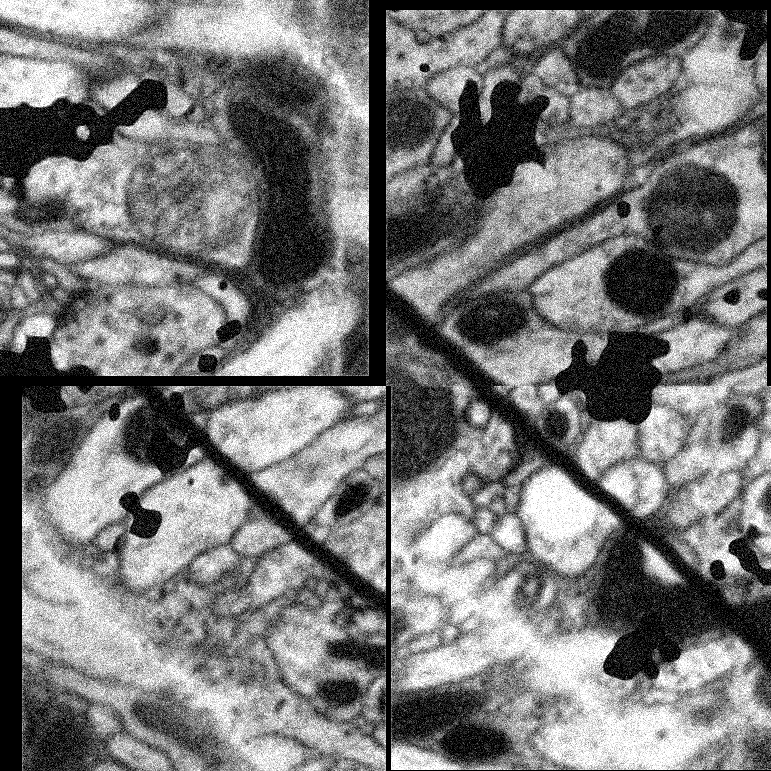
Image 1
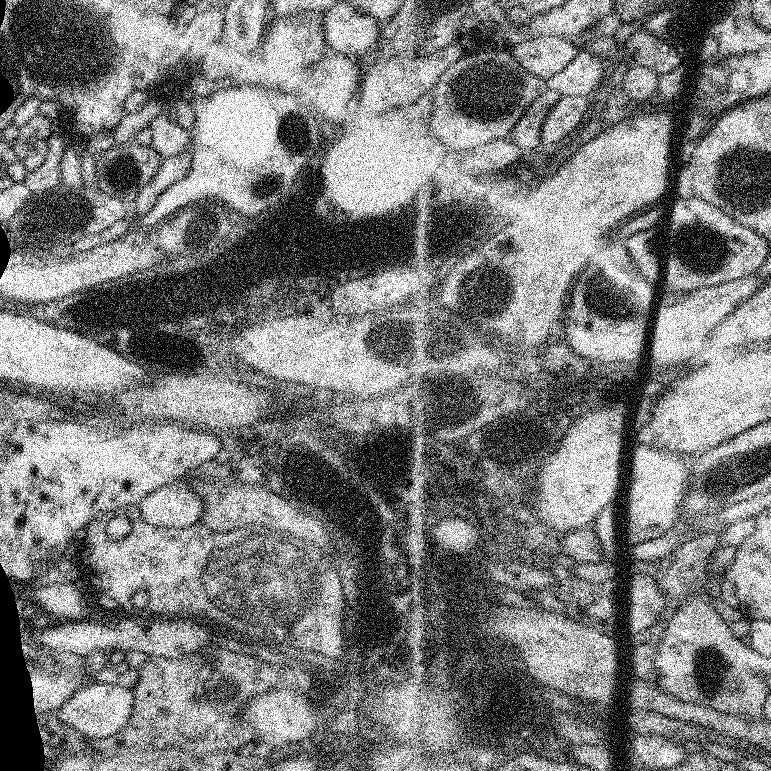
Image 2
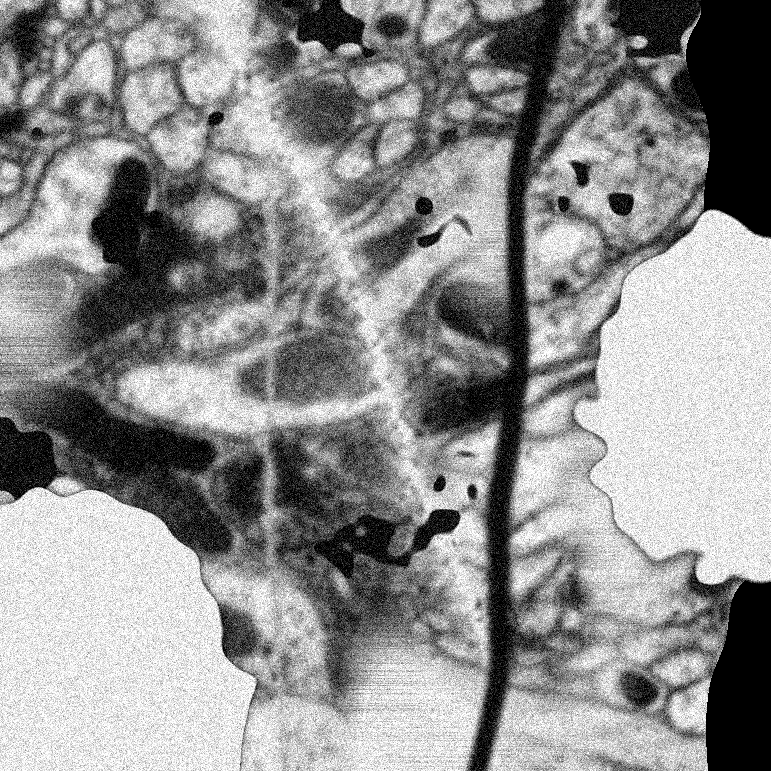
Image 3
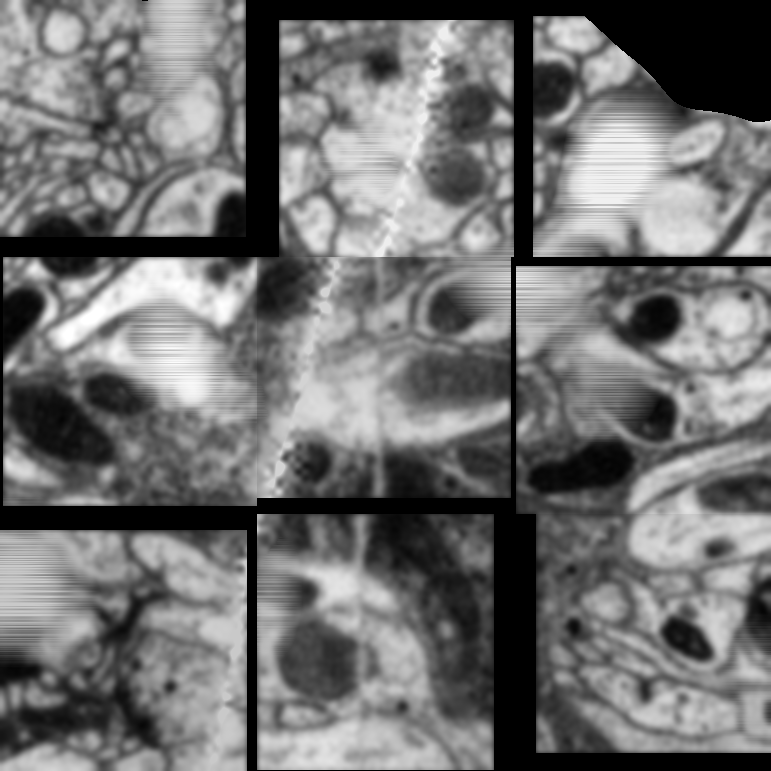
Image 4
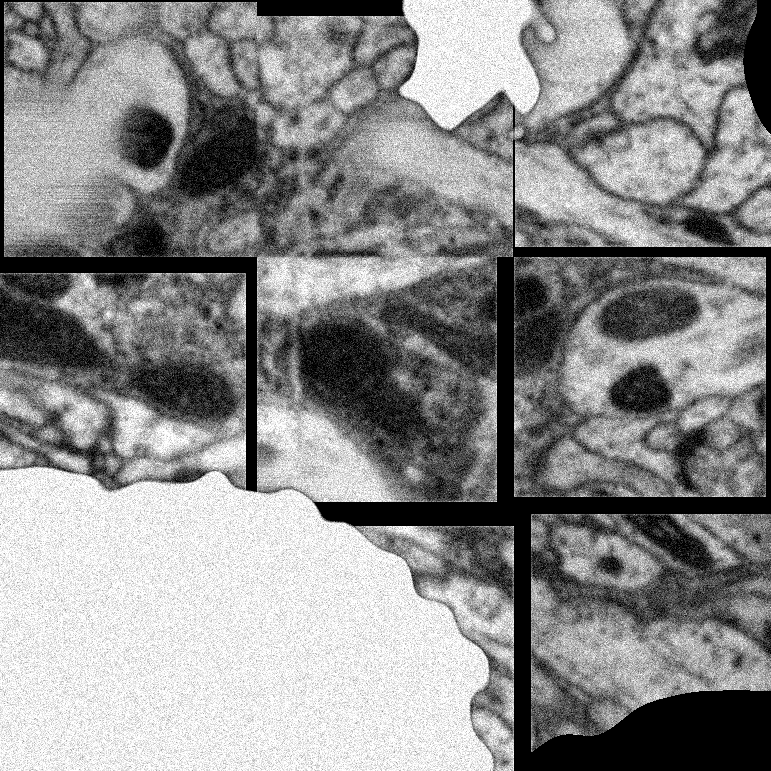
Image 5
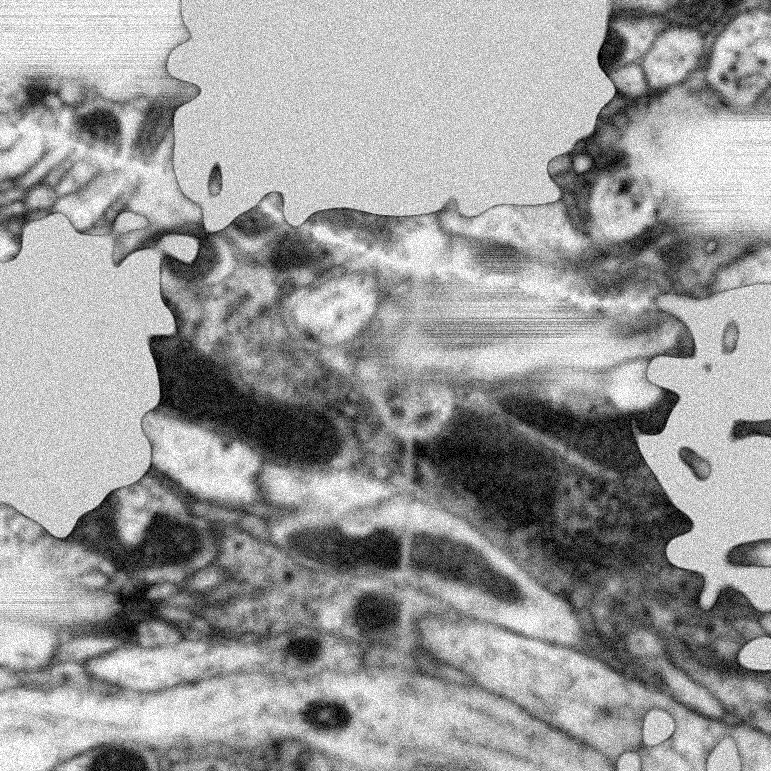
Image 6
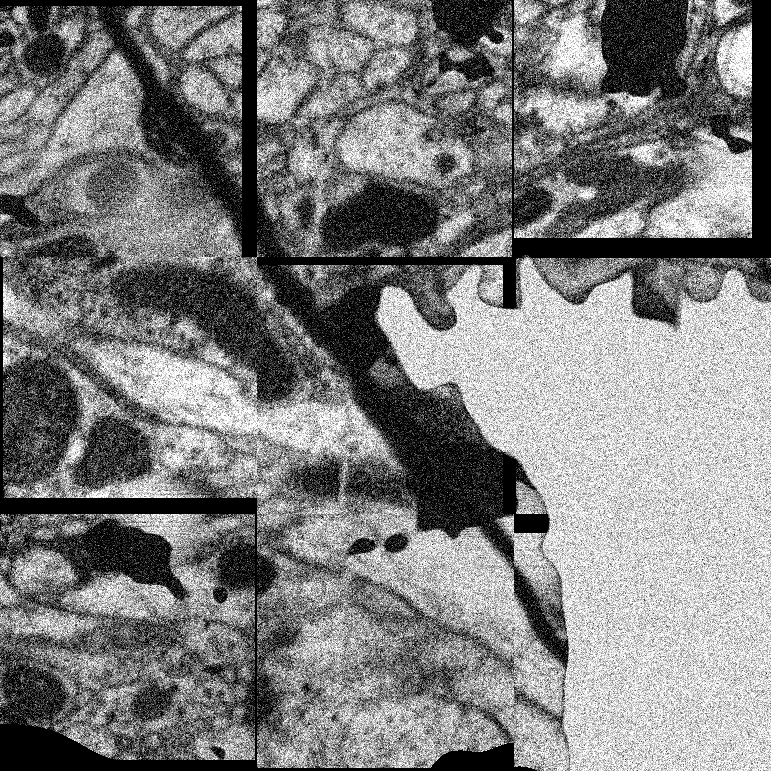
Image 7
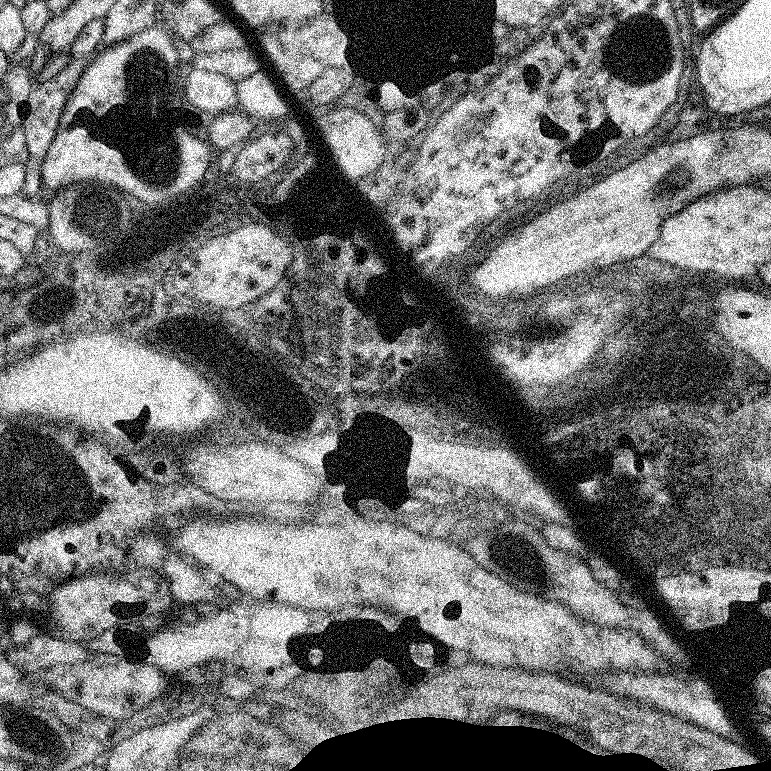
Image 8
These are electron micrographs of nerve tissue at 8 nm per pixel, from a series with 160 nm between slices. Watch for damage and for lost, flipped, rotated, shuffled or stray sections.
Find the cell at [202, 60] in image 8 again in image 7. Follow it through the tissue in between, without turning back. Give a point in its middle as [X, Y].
[233, 70]

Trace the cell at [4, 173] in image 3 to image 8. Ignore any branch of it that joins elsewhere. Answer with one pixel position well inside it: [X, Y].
[6, 30]

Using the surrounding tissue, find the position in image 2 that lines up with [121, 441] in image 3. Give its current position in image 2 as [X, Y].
[267, 393]

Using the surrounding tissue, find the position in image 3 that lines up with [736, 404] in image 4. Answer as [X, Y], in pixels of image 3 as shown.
[577, 328]

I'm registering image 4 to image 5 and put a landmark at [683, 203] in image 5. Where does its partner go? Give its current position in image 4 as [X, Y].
[760, 373]

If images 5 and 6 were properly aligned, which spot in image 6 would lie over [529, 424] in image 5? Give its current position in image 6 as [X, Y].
[623, 540]

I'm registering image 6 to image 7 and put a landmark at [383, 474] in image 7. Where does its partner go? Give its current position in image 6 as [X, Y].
[444, 545]

